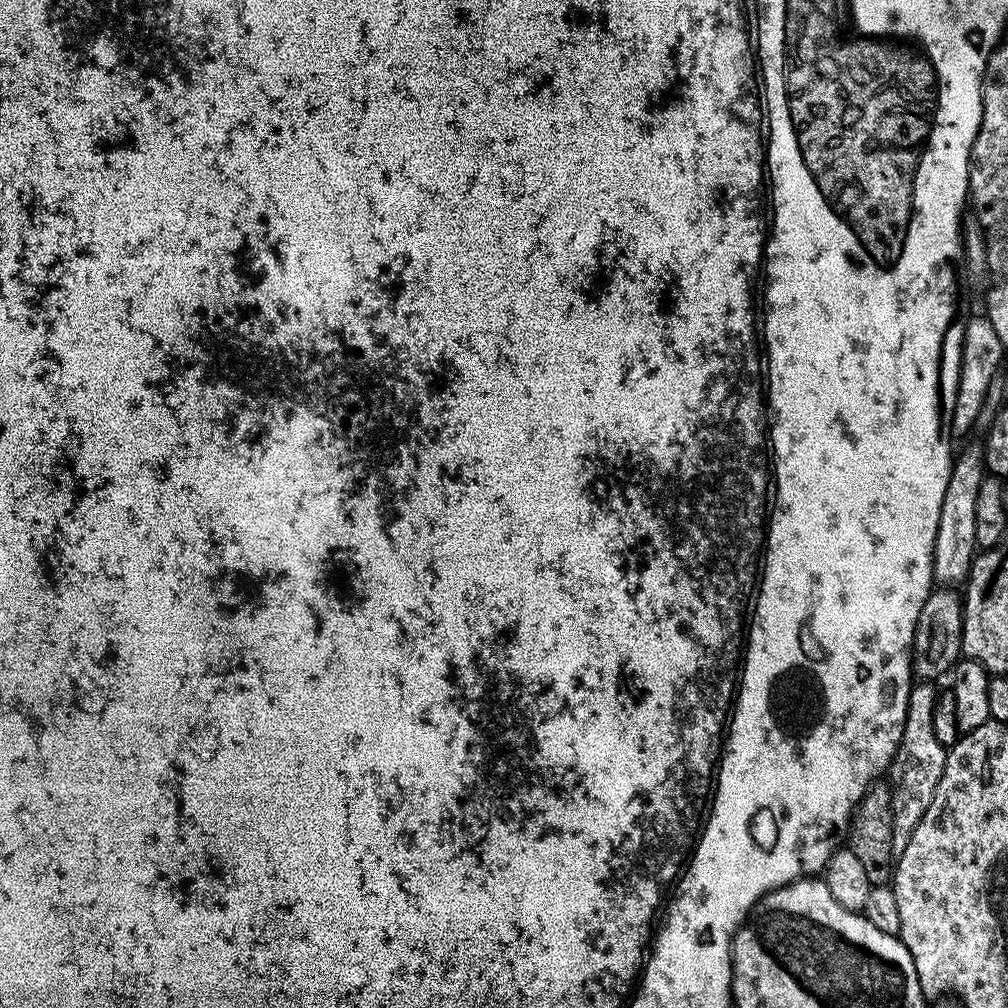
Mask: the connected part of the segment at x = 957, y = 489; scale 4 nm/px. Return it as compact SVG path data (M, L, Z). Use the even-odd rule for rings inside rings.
M979 443L972 444L964 453L955 457L950 474L950 482L946 482L946 494L942 497L942 514L938 514L938 534L934 538L932 547L932 578L940 586L958 586L967 581L972 562L976 559L976 505L978 503L978 489L986 479L984 467L984 449Z

